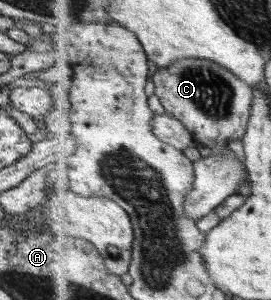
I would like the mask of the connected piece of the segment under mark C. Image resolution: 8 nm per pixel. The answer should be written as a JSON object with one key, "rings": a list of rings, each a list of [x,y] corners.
{"rings":[[[181,59],[169,67],[159,68],[152,80],[165,113],[181,120],[196,144],[211,149],[211,154],[233,153],[227,148],[229,142],[245,137],[252,118],[254,88],[228,68],[209,60]]]}

